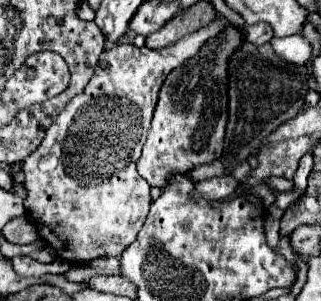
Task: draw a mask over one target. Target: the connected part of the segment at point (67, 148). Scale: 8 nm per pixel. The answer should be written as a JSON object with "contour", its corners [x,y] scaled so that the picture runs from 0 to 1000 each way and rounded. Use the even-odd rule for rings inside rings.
{"contour":[[[698,63],[660,70],[623,103],[492,169],[461,156],[430,163],[411,143],[355,143],[349,156],[324,163],[268,296],[206,349],[206,362],[143,435],[143,455],[118,495],[69,535],[69,568],[81,575],[81,708],[106,728],[131,801],[143,801],[187,860],[237,880],[305,854],[368,854],[380,827],[424,794],[474,668],[467,615],[424,575],[424,535],[436,528],[436,502],[461,449],[498,282],[536,229],[604,189],[642,130],[692,103],[698,76]]]}

